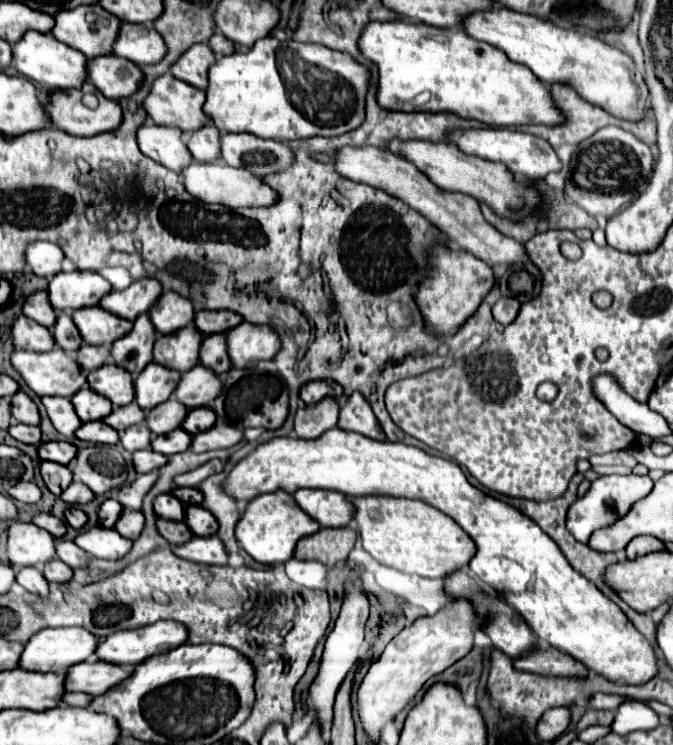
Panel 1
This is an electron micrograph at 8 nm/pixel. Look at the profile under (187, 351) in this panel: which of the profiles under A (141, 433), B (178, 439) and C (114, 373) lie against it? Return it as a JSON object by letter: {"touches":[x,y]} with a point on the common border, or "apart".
{"A":"apart","B":"apart","C":"apart"}

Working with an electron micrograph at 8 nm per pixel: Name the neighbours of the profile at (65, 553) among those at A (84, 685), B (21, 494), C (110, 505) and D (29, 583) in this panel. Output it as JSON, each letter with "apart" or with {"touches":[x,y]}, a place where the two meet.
{"A":"apart","B":"apart","C":"apart","D":"apart"}

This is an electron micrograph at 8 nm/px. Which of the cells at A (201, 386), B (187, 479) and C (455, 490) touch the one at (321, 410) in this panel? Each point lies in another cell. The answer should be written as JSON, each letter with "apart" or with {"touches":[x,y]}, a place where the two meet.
{"A":"apart","B":"apart","C":{"touches":[316,437]}}

